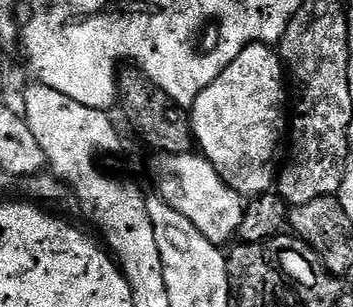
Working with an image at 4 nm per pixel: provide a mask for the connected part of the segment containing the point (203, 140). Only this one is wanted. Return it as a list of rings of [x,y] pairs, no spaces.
[[[260,41],[249,45],[245,49],[241,49],[241,53],[237,53],[235,60],[218,75],[211,84],[205,88],[204,91],[197,97],[197,101],[190,104],[189,111],[189,126],[194,142],[197,144],[198,150],[201,152],[203,158],[207,159],[213,165],[213,169],[217,169],[217,173],[223,176],[223,180],[227,182],[230,187],[238,188],[239,175],[243,179],[247,179],[252,175],[255,178],[255,183],[259,187],[263,187],[266,183],[274,184],[277,179],[277,162],[275,163],[275,154],[279,151],[279,134],[284,134],[285,131],[285,115],[283,119],[283,98],[288,98],[289,91],[285,86],[285,64],[279,58],[278,50],[274,46],[266,47],[266,42]]]

